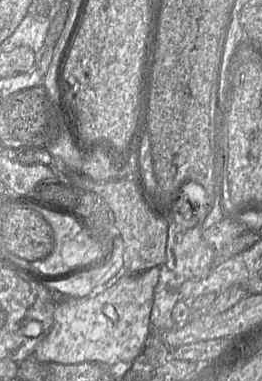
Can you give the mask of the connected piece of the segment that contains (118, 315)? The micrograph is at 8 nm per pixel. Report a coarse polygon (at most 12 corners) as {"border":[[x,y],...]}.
{"border":[[163,267],[60,300],[31,357],[132,363]]}

